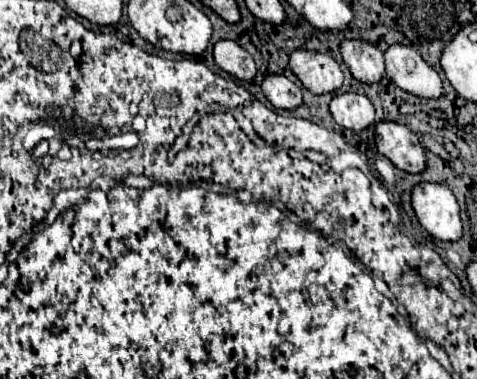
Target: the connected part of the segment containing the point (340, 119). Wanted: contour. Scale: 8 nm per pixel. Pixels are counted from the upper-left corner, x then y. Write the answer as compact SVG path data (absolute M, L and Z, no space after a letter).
M340 94L330 102L330 114L336 124L362 132L374 124L374 106L362 94Z

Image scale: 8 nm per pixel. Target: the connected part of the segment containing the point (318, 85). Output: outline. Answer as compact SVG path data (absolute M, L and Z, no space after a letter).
M294 50L290 54L290 70L312 94L336 92L344 80L340 64L332 56L320 52Z

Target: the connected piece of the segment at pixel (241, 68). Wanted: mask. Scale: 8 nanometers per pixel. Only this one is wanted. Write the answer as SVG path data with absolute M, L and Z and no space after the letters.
M220 40L214 46L214 60L224 72L232 74L238 80L252 82L256 76L256 64L252 56L238 42Z

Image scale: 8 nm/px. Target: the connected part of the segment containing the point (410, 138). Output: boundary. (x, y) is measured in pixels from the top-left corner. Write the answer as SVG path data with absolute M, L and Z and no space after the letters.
M380 122L376 124L376 148L394 166L404 172L420 174L426 170L426 154L418 136L404 124Z

